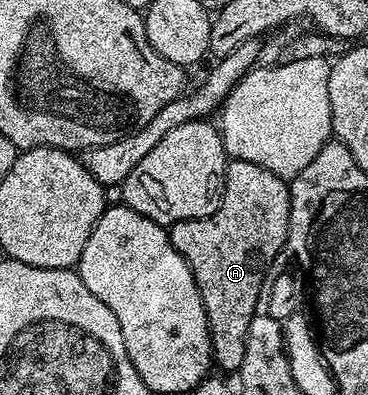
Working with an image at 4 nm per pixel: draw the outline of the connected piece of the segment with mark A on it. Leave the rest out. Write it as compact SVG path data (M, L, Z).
M231 159L227 163L221 196L213 215L179 221L170 226L171 246L185 259L199 288L201 303L207 316L207 330L211 336L211 355L216 366L220 365L221 368L231 371L238 371L241 367L245 359L249 323L260 308L259 292L263 289L263 279L265 283L268 269L275 257L283 251L290 225L291 190L288 182L257 163Z

